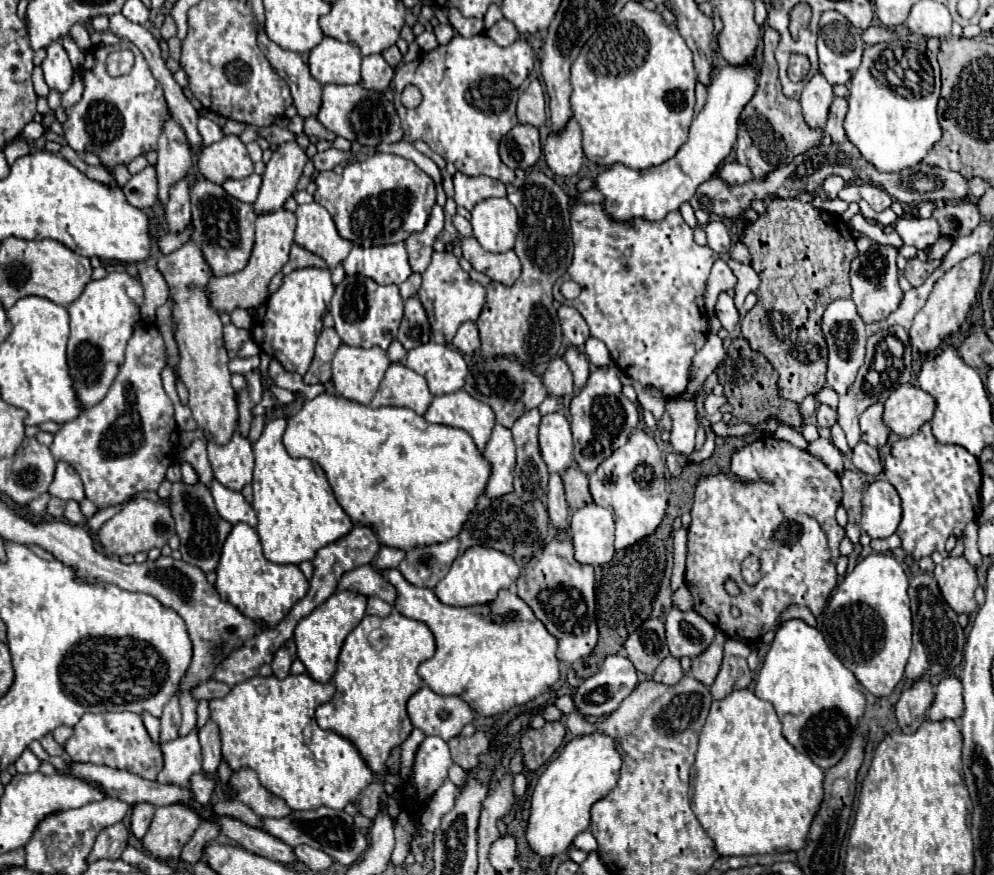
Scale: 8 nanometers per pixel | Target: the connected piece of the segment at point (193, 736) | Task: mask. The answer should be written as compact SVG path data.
M198 728L188 736L159 743L163 753L164 770L158 774L158 784L176 784L186 788L192 774L202 772L202 754L198 744Z

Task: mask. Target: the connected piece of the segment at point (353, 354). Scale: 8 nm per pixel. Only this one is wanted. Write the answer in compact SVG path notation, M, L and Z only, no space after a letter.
M342 344L332 360L332 384L340 396L370 404L390 360L382 348L354 348Z

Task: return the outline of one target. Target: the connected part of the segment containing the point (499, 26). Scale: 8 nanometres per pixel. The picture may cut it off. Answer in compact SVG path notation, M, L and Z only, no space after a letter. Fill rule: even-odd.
M506 18L498 20L498 22L496 22L492 28L488 28L484 34L486 34L488 38L492 38L498 46L510 46L512 42L518 40L518 30L516 30L516 26L514 26L512 22L508 22Z

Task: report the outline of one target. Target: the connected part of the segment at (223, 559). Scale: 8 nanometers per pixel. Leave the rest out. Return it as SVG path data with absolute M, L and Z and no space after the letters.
M236 524L228 534L216 566L216 576L214 586L222 600L234 604L244 616L262 620L262 624L270 628L276 626L308 592L308 580L296 564L274 564L264 558L258 534L248 524Z

